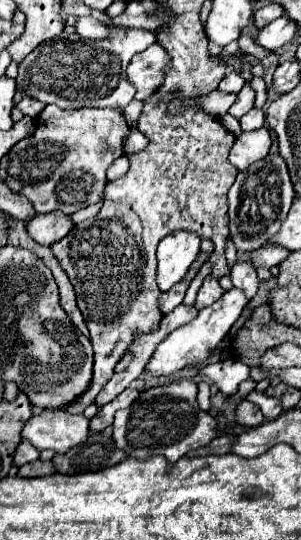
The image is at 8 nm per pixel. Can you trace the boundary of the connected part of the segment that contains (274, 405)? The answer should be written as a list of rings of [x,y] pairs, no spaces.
[[[255,390],[247,396],[247,400],[251,400],[253,404],[257,404],[257,406],[261,408],[261,412],[263,412],[265,420],[275,420],[275,418],[283,412],[283,408],[281,408],[281,402],[279,402],[279,400],[267,398],[265,394],[259,394],[259,392],[255,392]]]

